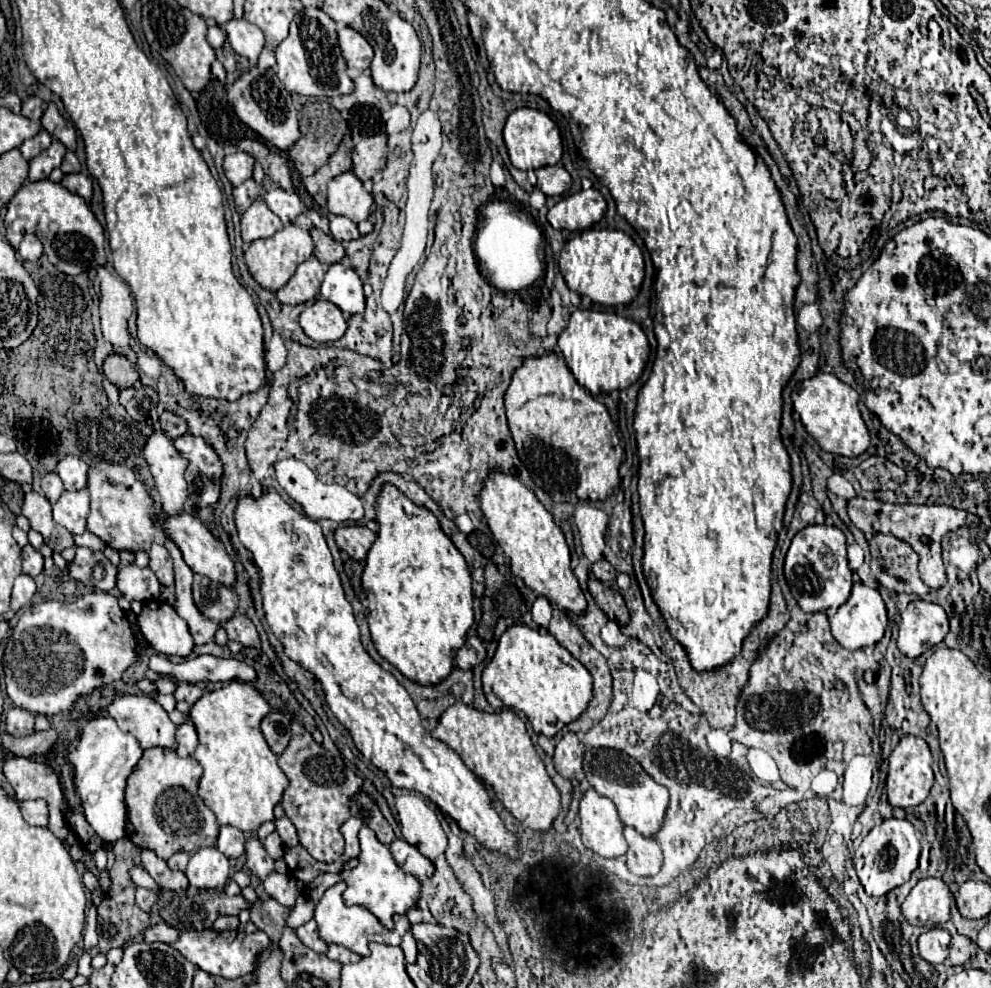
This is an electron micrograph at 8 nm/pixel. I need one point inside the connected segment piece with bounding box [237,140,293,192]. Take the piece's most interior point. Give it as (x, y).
(275, 166)

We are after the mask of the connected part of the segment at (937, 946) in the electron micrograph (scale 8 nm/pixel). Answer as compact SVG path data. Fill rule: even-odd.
M933 928L919 936L919 956L931 964L941 964L949 956L949 932Z

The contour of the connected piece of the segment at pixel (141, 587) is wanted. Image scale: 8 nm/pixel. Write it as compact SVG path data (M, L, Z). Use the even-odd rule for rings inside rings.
M135 562L119 568L117 588L127 600L149 602L159 598L159 580L155 578L153 570L149 566L141 568Z

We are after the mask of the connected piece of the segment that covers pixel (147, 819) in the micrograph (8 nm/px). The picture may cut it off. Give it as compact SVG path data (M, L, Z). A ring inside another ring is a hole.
M149 748L127 780L125 804L129 812L129 838L135 846L153 850L167 860L175 852L197 852L201 846L213 846L219 824L215 814L201 802L197 794L203 770L195 758L179 758L169 748Z

